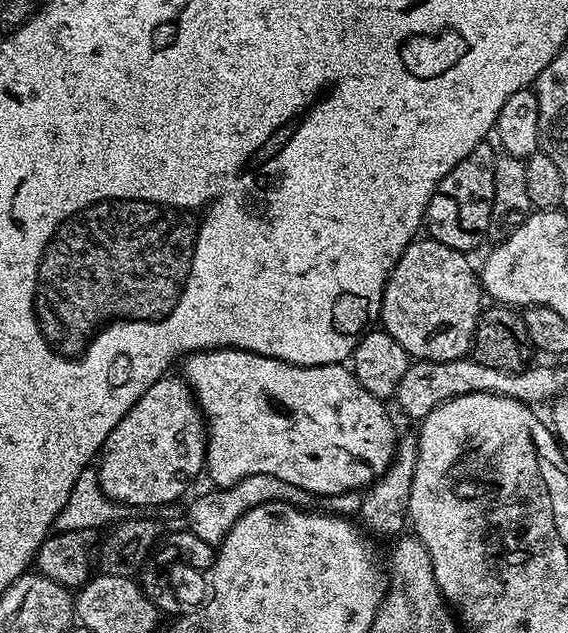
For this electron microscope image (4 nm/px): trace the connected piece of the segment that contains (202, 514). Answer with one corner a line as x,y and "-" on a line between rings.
270,474
248,475
236,483
234,487
212,488
210,490
210,492
196,497
189,508
186,508
184,522
187,522
185,524
187,531
194,533
196,537
213,546
218,546
224,540
234,522
241,517
246,509
276,500
300,506
308,498
307,493
301,491
300,488
290,486
288,482
283,482
282,479
275,478

